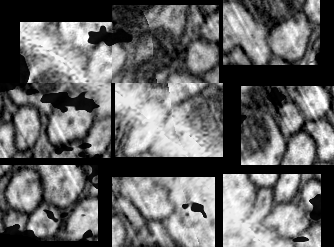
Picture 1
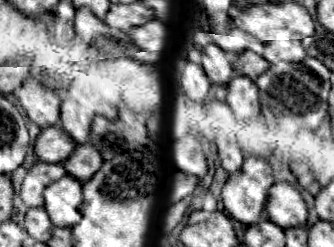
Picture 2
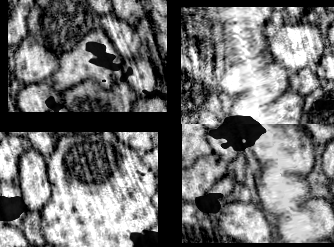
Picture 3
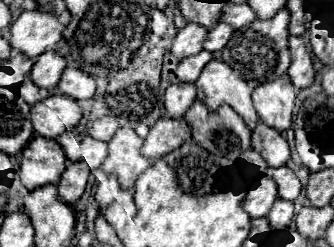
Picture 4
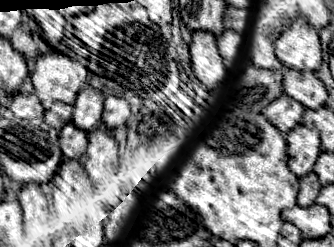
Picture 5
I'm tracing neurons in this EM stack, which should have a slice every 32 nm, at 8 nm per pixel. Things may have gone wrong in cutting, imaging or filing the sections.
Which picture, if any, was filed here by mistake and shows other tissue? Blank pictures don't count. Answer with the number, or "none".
none

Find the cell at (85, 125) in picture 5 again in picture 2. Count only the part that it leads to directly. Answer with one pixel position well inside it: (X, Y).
(214, 64)

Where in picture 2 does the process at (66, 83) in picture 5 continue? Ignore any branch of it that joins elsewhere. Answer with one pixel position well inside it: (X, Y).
(275, 23)

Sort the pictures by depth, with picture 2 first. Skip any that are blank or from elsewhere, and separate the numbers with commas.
2, 1, 3, 4, 5

